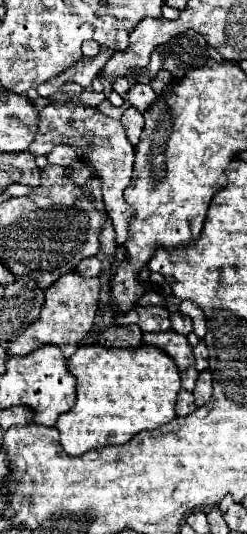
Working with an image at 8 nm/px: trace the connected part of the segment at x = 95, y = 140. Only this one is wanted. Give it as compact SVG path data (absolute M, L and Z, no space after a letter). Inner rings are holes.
M55 101L39 111L39 133L29 145L29 151L35 157L47 155L55 145L61 143L73 145L79 157L95 165L95 175L103 179L103 203L115 227L115 241L117 245L123 245L123 241L127 239L127 221L131 219L131 209L127 209L123 191L131 183L133 171L133 145L127 141L125 127L121 125L121 121L109 119L99 113L95 107L87 107L83 103Z

